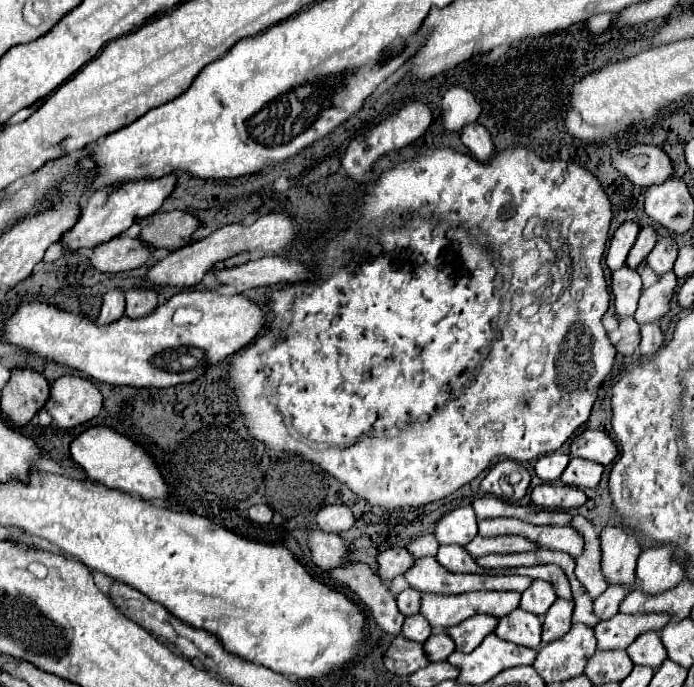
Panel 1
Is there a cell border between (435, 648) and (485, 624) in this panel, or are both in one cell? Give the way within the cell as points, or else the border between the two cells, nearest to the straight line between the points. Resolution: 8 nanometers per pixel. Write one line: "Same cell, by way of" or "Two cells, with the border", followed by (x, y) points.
Two cells, with the border (446, 631), (448, 632), (448, 635), (450, 635), (450, 637), (454, 640), (454, 643), (456, 644), (456, 650)

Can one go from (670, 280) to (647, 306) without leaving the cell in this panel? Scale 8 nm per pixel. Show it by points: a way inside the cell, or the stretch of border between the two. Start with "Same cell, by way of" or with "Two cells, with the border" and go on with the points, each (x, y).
Same cell, by way of (645, 304)

